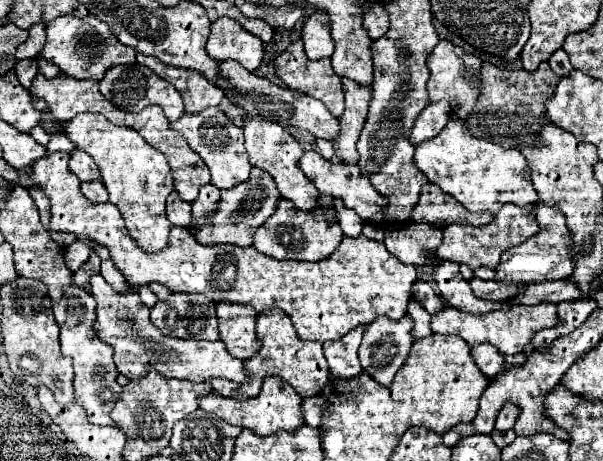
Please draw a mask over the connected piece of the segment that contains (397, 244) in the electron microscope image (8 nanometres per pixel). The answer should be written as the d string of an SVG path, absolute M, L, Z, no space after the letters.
M405 222L394 224L385 230L385 246L399 261L414 266L431 266L435 260L429 260L427 254L435 256L435 248L439 248L441 242L441 228L435 228L431 224L417 224L417 222Z

